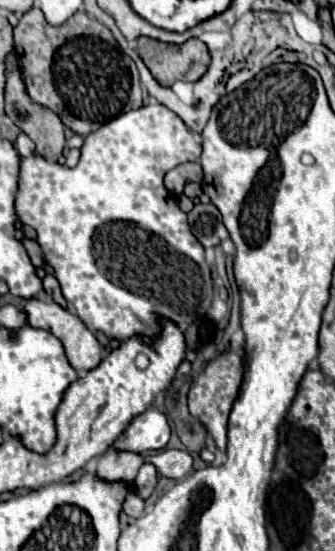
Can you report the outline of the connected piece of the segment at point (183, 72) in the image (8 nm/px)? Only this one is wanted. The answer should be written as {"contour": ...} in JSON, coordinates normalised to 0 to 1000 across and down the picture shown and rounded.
{"contour":[[[421,65],[409,94],[427,105],[427,113],[439,116],[439,123],[451,127],[451,134],[487,156],[510,156],[522,145],[570,145],[570,149],[594,145],[612,134],[612,123],[624,120],[624,109],[630,109],[618,83],[594,69],[564,69],[546,80],[499,80],[499,76],[475,76],[475,73]]]}

